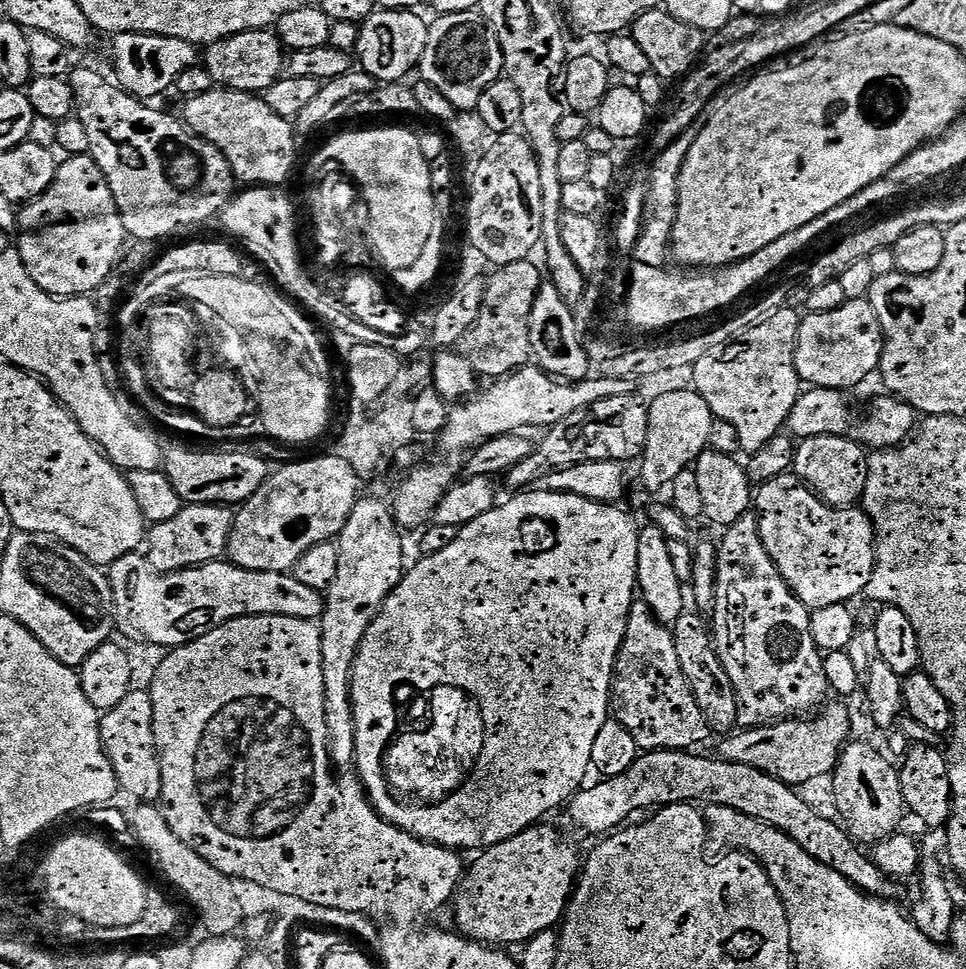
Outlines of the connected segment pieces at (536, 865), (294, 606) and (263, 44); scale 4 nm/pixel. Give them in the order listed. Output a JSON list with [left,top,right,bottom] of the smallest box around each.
[[454,823,580,946],[132,562,326,650],[206,28,286,94]]

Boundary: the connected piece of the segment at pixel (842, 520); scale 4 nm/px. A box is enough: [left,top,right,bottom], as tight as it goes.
[758,474,878,610]

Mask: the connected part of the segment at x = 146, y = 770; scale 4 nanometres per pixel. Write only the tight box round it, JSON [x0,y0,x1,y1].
[100,690,164,802]

